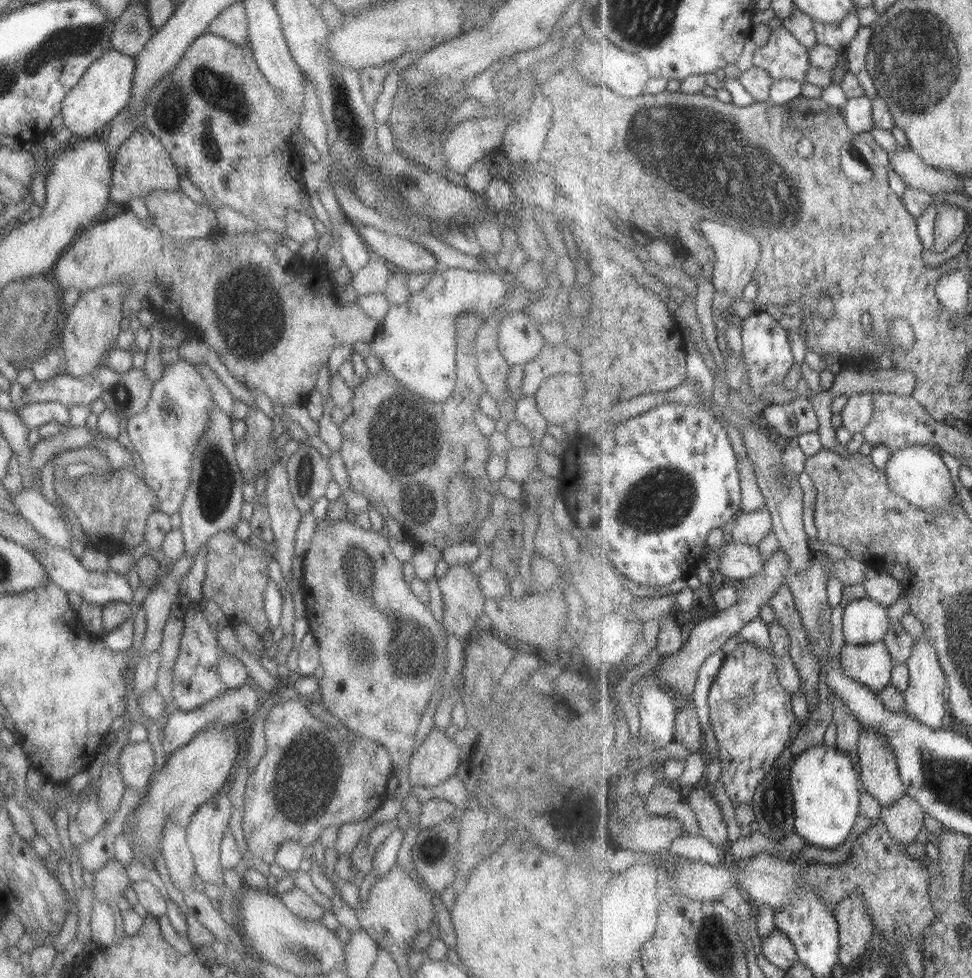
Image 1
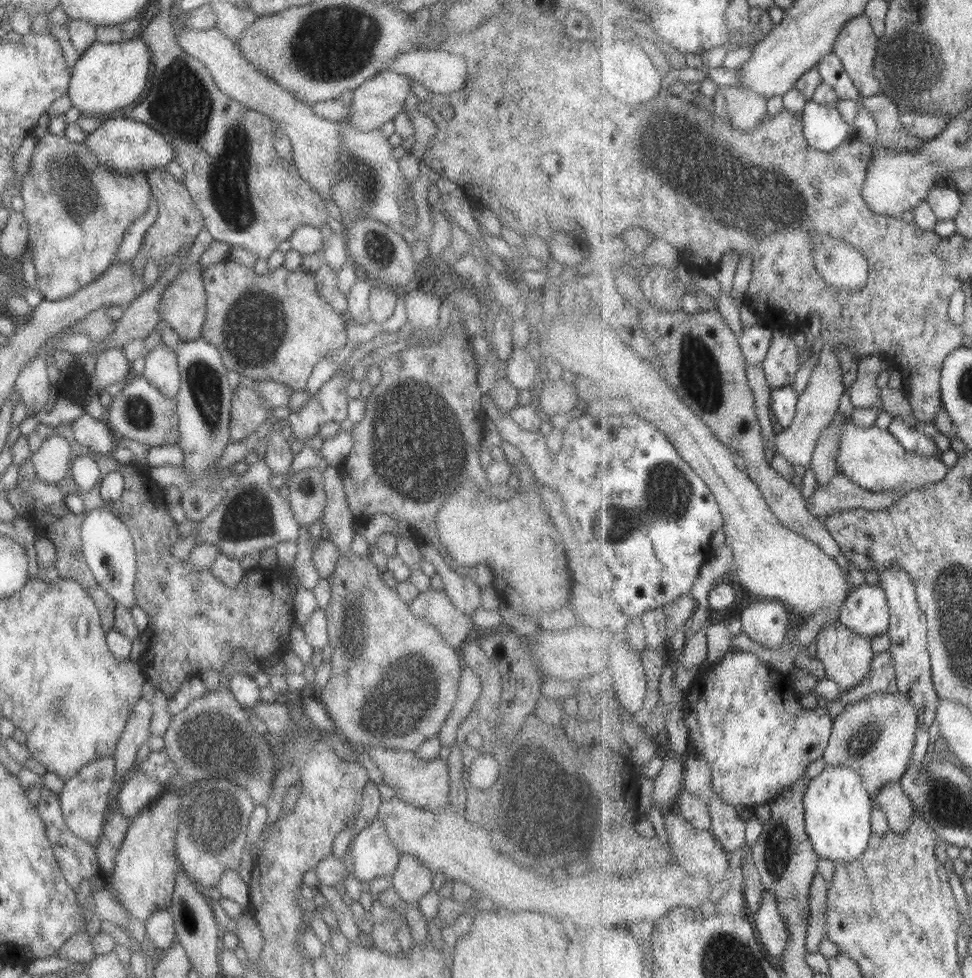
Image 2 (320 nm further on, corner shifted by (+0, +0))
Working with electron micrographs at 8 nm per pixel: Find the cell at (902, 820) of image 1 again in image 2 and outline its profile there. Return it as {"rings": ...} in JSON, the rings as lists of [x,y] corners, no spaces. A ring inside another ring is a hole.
{"rings":[[[900,782],[888,784],[872,797],[885,814],[890,831],[905,834],[911,828],[916,806]]]}

